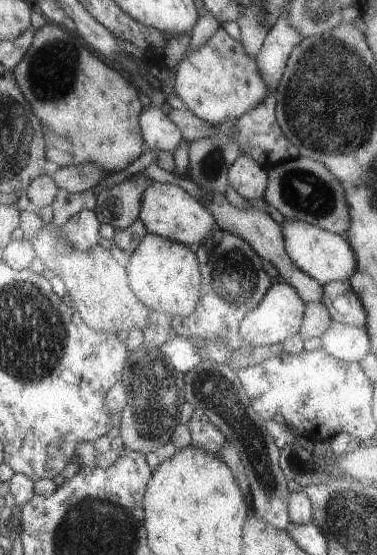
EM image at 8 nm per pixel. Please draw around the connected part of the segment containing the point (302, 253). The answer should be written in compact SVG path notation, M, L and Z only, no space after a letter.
M295 219L285 220L281 226L285 231L286 250L290 258L299 269L310 274L320 284L333 280L345 281L354 275L358 268L357 254L347 237Z

